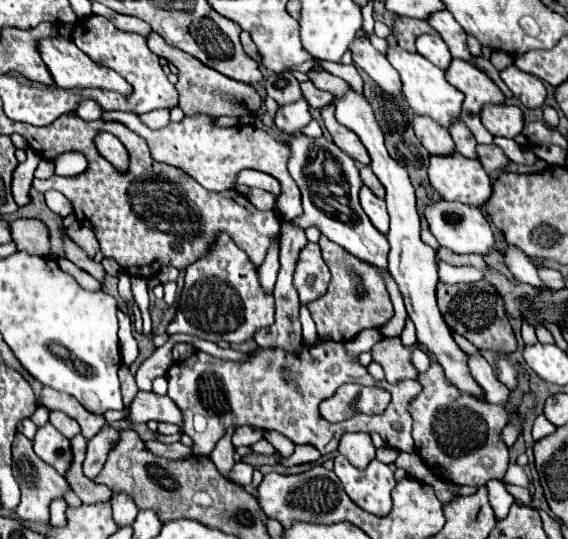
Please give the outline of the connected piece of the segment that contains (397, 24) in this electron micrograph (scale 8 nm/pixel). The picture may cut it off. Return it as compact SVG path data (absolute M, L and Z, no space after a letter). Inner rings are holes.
M395 18L393 20L393 26L391 30L395 32L395 38L397 38L397 44L409 52L415 52L415 38L421 36L423 32L433 32L433 28L423 20L423 22L405 22L405 18Z

